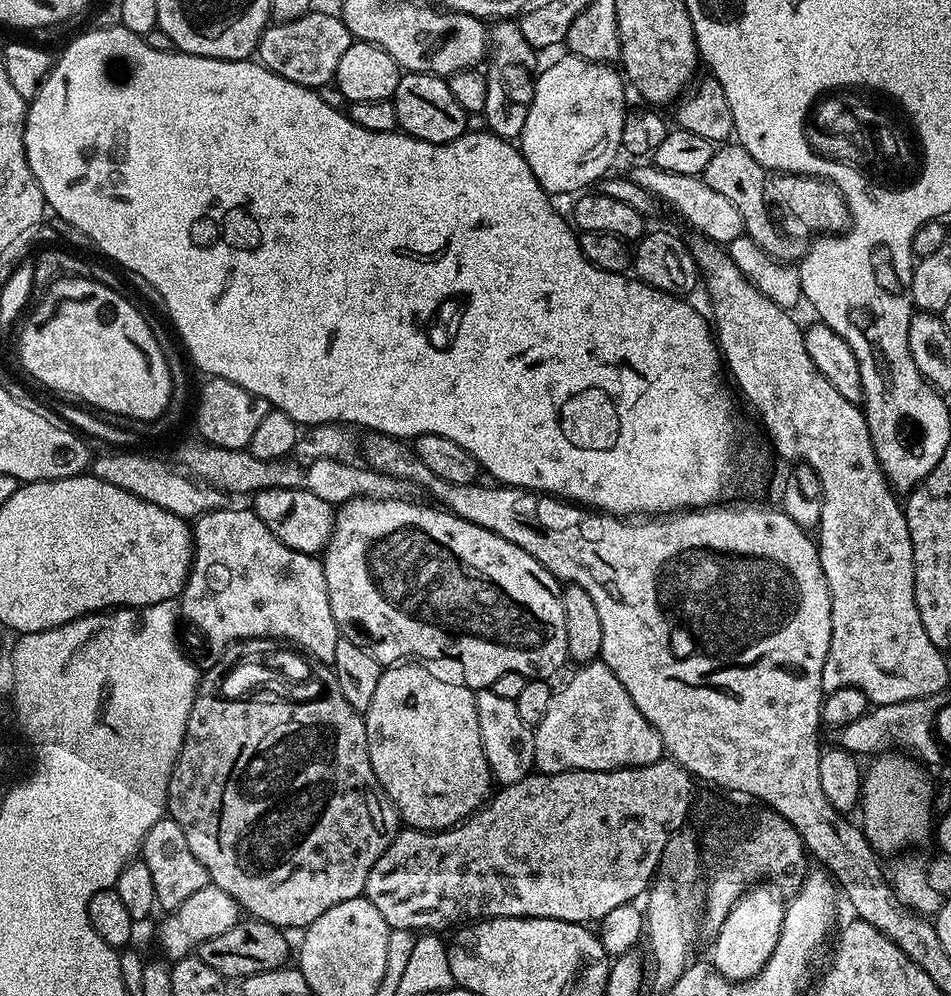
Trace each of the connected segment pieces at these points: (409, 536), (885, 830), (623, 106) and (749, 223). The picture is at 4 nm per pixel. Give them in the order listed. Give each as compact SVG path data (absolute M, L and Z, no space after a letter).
M359 496L339 505L335 509L336 529L328 539L328 547L322 553L322 563L326 574L326 590L330 594L330 614L334 614L334 622L338 626L343 639L354 642L370 658L374 658L381 666L391 666L407 661L409 658L419 658L424 662L440 660L449 656L460 663L463 683L473 690L491 688L494 678L501 674L517 672L525 678L552 678L563 664L569 663L568 647L566 646L566 614L562 610L560 594L562 584L556 577L538 562L538 558L530 558L522 546L514 546L514 542L506 542L498 534L478 526L474 522L466 522L453 512L440 506L427 508L424 504L411 504L408 498L395 500L375 500L369 496Z
M880 754L872 761L872 765L867 765L862 776L860 786L860 803L858 805L859 823L864 830L864 836L871 842L877 853L896 852L903 853L903 848L908 848L911 844L916 844L919 840L929 839L934 828L934 817L932 818L932 780L924 773L925 765L920 760L911 755L888 756L890 754Z
M564 54L537 73L534 98L528 105L518 147L531 172L549 195L579 193L595 185L612 170L610 168L621 151L622 127L628 109L625 89L625 79L613 65L590 62L571 54Z
M724 142L713 151L709 164L706 166L702 179L710 190L718 190L729 202L734 202L738 214L744 219L744 235L758 242L766 254L770 254L777 260L780 256L792 256L796 248L788 244L788 240L780 240L781 225L772 221L770 205L770 193L766 187L766 169L740 145L739 142Z

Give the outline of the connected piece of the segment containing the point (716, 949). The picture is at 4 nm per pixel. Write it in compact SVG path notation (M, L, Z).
M768 886L749 888L743 898L730 910L726 922L722 922L720 931L715 933L713 940L716 941L712 944L710 963L728 980L754 978L762 970L762 966L766 966L770 954L774 954L774 945L778 943L786 907L785 901L783 899L780 901L775 894L777 895Z

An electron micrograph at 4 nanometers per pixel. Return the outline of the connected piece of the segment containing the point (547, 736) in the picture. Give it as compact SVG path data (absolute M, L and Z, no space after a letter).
M597 658L588 661L587 664L579 665L575 670L577 672L561 688L557 687L553 691L550 698L550 707L546 710L546 715L543 716L542 722L534 725L532 737L534 738L535 771L546 776L558 774L559 772L613 772L619 768L635 768L641 764L658 763L665 755L662 738L658 734L658 730L654 730L654 726L650 726L650 722L646 722L646 718L642 718L642 710L638 710L638 706L634 706L630 694L626 694L626 686L622 686L622 682L618 682L618 678L614 678L610 666L606 666L603 660Z

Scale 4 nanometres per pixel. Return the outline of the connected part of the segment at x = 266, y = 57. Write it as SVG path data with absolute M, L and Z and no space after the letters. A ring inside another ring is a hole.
M313 10L297 20L269 23L260 39L258 60L274 74L298 86L320 90L323 84L331 85L335 81L338 62L352 43L354 37L339 15Z

